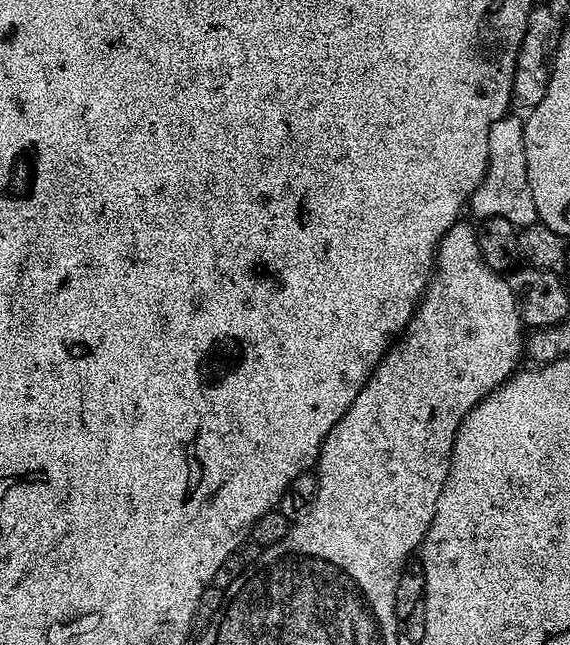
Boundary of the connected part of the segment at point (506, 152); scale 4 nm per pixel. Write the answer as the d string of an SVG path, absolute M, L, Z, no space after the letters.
M509 114L498 118L494 126L490 126L490 138L488 139L488 169L484 175L484 181L474 190L470 201L470 212L476 215L477 221L486 218L506 218L518 230L537 223L538 217L534 206L534 194L530 194L530 182L526 170L526 142L524 141L524 120Z

